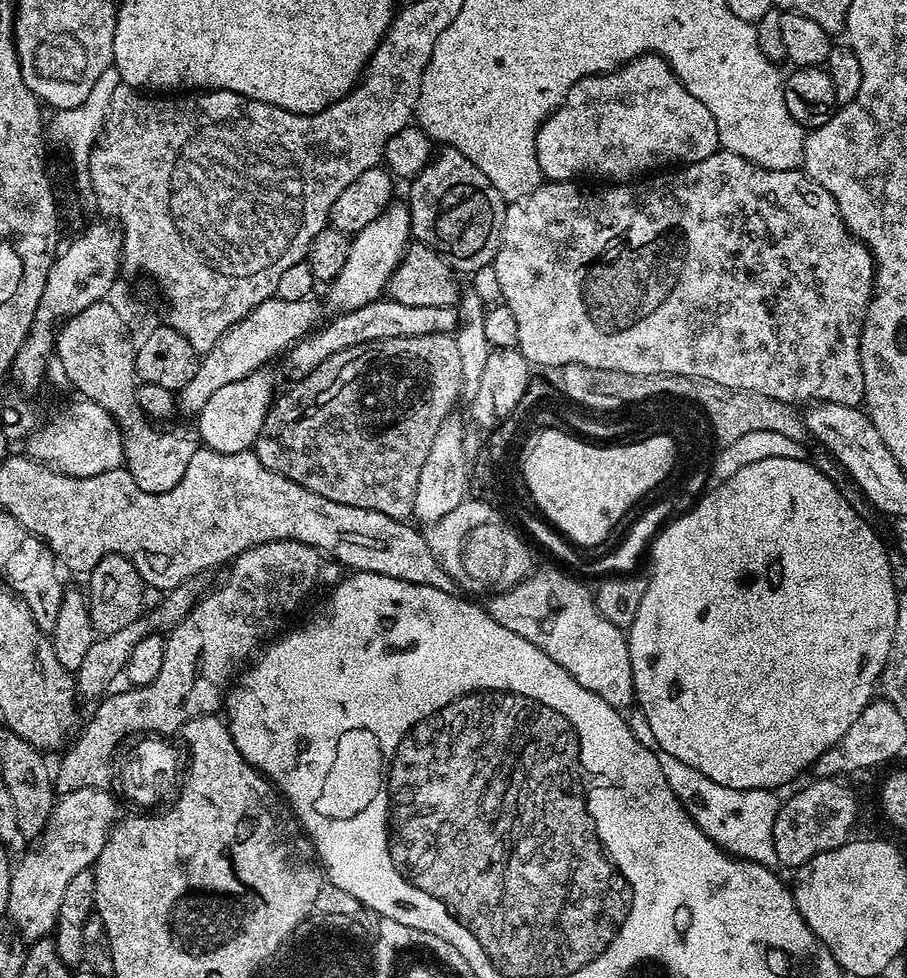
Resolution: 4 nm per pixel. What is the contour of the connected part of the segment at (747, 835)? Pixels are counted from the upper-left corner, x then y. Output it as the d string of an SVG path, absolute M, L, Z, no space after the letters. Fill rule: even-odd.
M634 708L627 715L628 725L642 746L646 746L658 758L658 766L662 766L662 774L666 774L666 782L670 790L682 802L682 806L694 818L694 822L725 852L739 856L742 860L753 860L762 866L775 869L777 867L774 854L774 818L778 818L781 797L773 789L734 790L730 786L718 786L718 782L710 782L706 774L694 770L694 766L686 766L686 762L674 758L674 754L666 754L658 746L658 738L651 732L650 722L640 709Z

